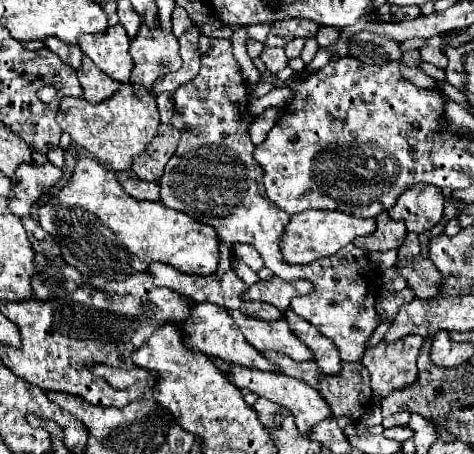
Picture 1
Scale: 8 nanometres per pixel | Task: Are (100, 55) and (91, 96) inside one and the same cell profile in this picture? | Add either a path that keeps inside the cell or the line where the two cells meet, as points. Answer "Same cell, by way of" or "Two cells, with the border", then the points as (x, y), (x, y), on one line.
Two cells, with the border (84, 56), (95, 63), (105, 75), (111, 77), (112, 80), (118, 81), (120, 84)

